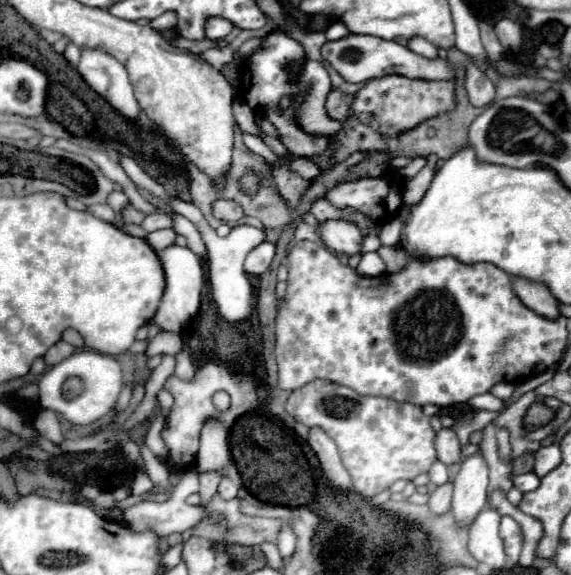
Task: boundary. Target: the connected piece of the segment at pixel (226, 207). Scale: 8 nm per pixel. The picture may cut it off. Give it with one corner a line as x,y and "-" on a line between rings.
215,199
211,205
211,211
217,219
221,219
225,223
237,221
243,217
243,209
235,201
227,201
227,199

